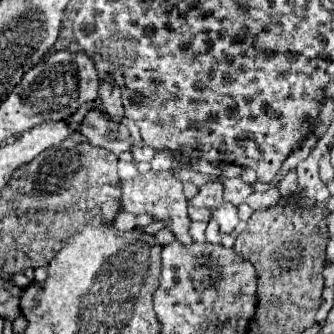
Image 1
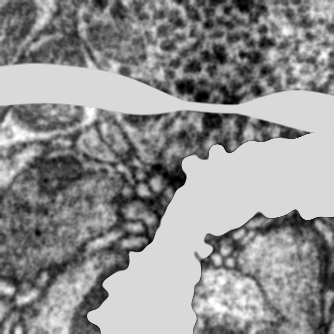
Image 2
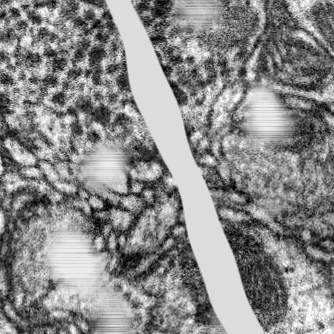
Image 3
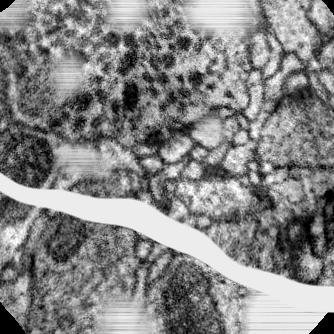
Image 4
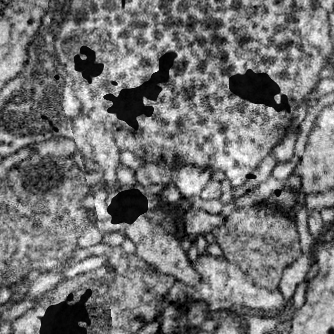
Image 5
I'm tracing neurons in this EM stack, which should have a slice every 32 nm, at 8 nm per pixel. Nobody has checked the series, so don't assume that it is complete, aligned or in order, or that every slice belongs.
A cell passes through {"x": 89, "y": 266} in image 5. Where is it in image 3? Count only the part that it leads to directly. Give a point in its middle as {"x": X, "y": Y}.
{"x": 228, "y": 214}

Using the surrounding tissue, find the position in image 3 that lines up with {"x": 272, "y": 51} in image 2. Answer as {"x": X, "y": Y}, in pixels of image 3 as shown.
{"x": 42, "y": 61}

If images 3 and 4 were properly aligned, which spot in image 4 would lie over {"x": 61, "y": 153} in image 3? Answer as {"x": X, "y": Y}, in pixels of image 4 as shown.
{"x": 227, "y": 84}

